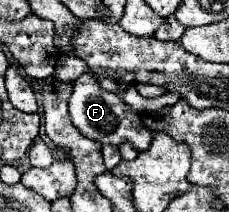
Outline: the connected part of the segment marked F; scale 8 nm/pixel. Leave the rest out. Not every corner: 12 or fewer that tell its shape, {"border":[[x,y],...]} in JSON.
{"border":[[93,73],[73,83],[69,115],[89,139],[151,143],[141,115]]}

